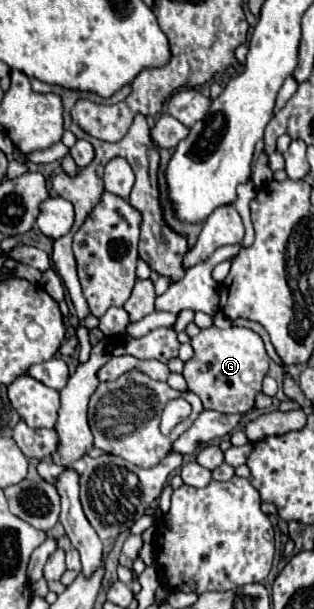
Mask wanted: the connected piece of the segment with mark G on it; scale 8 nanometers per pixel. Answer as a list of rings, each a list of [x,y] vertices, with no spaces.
[[[243,327],[229,329],[201,329],[199,335],[191,337],[195,355],[185,363],[183,377],[189,385],[189,391],[201,397],[205,409],[219,413],[249,413],[255,401],[255,395],[261,393],[261,381],[269,371],[269,355],[265,353],[261,337]]]

